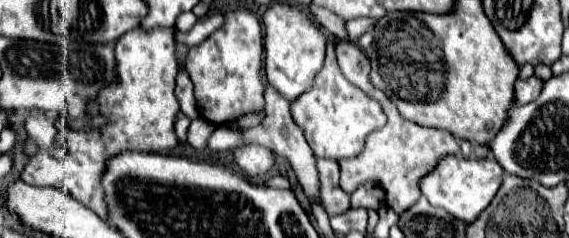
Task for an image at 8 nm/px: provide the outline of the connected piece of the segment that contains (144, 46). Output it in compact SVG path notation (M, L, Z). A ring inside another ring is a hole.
M169 27L155 29L133 29L127 31L115 45L117 73L121 77L119 85L111 85L99 93L95 105L91 105L93 115L105 115L109 123L101 129L69 129L65 115L57 123L59 135L51 149L33 155L21 173L25 183L37 187L57 187L67 191L71 197L93 209L101 219L107 221L107 207L103 203L101 191L101 171L111 155L123 151L147 151L147 153L171 153L179 143L173 133L173 121L179 113L179 103L173 95L177 77L175 59L175 33Z

